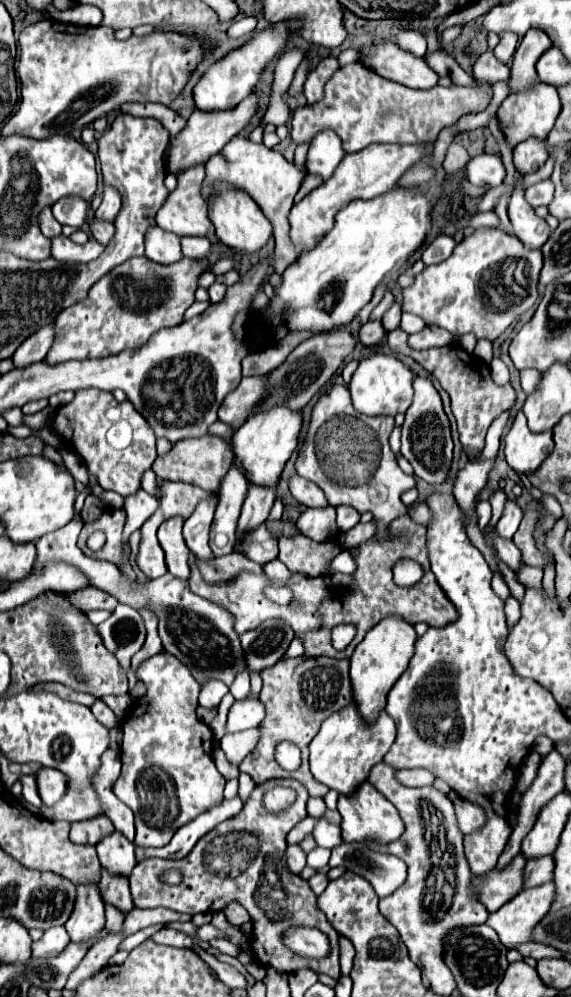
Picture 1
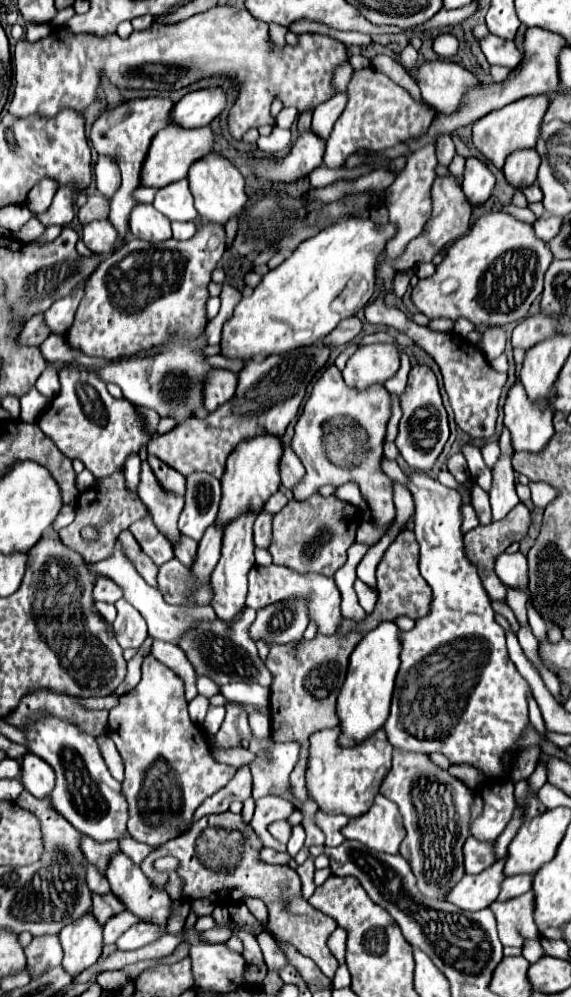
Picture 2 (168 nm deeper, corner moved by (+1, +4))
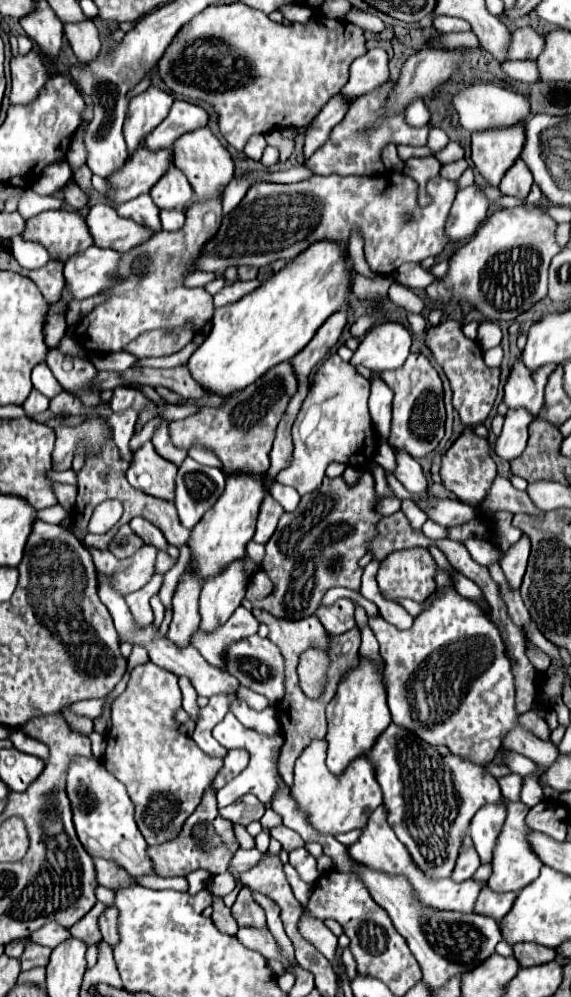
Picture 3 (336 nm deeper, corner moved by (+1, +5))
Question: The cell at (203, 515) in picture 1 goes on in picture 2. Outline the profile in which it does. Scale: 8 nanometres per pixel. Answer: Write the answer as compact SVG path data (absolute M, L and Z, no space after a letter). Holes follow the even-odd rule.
M194 473L186 477L186 507L178 521L180 533L200 541L206 527L216 521L220 495L222 487L216 477L208 473Z

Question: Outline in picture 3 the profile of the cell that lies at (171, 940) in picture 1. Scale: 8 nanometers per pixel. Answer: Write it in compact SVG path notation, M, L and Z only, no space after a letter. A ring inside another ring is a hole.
M114 906L106 908L106 914L102 914L102 918L98 918L98 926L100 926L102 938L104 938L110 946L116 946L116 944L118 944L116 922L118 922L118 910L116 910Z

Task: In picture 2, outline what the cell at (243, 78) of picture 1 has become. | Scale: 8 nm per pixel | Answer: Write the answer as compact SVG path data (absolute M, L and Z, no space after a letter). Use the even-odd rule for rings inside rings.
M204 87L184 95L172 109L172 123L180 127L204 127L210 125L228 103L226 91L220 87Z

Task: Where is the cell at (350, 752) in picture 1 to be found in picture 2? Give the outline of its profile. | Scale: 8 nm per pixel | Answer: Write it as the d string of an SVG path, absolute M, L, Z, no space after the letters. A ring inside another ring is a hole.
M340 727L318 731L310 735L310 759L306 769L306 787L320 809L328 813L344 813L348 817L358 817L366 813L378 793L384 775L390 771L392 745L386 739L386 731L380 729L366 741L354 747L342 747L338 743Z

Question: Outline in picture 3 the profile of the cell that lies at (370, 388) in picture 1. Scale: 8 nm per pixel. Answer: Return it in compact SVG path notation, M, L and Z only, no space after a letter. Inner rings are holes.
M384 322L366 332L350 364L362 364L372 372L400 368L410 354L410 344L410 332L402 324Z

